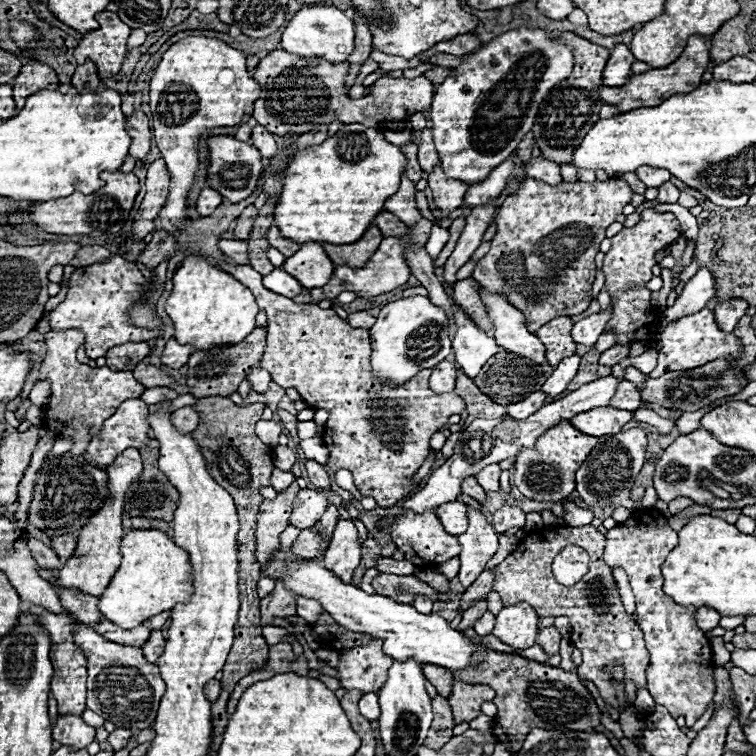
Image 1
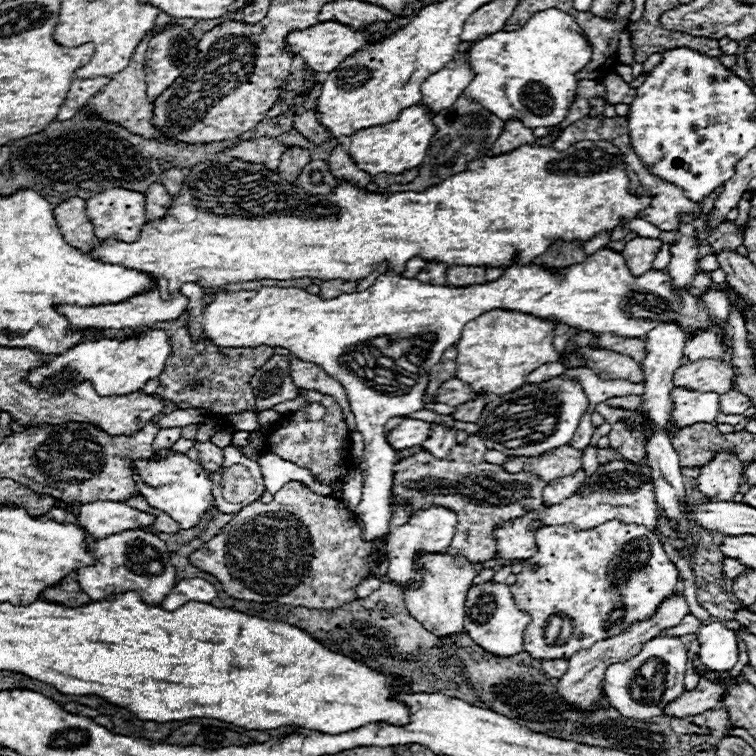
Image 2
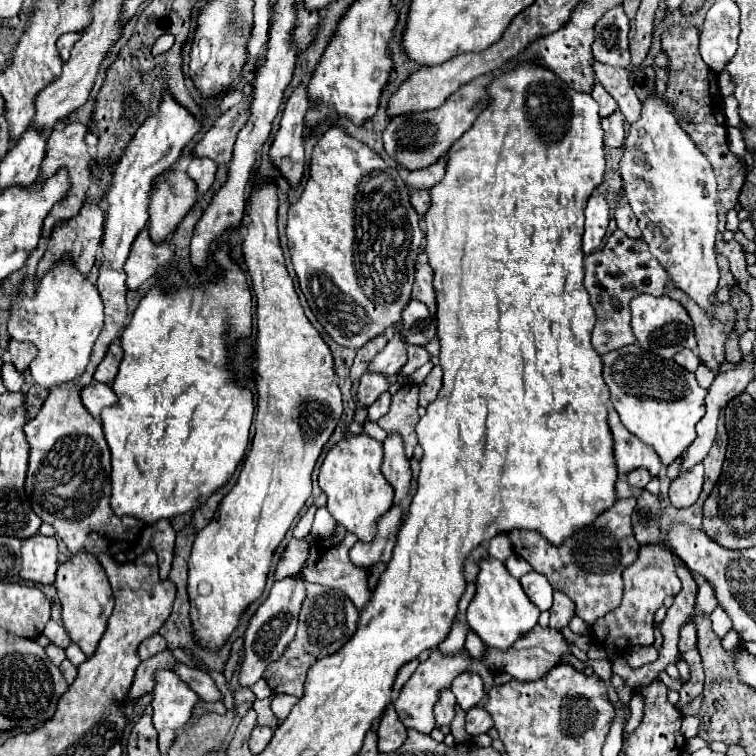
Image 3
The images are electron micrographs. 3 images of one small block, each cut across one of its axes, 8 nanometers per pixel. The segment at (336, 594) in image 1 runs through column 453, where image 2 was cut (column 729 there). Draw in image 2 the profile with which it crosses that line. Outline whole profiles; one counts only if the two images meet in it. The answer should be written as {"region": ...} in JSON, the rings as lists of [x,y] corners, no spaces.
{"region":[[[722,620],[700,626],[700,662],[712,672],[728,672],[738,662],[738,636]]]}

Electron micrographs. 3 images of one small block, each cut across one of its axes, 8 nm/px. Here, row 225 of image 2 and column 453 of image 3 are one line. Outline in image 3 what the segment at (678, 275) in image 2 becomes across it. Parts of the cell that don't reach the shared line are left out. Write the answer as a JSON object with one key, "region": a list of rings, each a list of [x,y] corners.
{"region":[[[462,672],[460,676],[456,676],[452,682],[452,692],[462,710],[470,710],[478,706],[486,694],[482,678],[474,672]]]}

